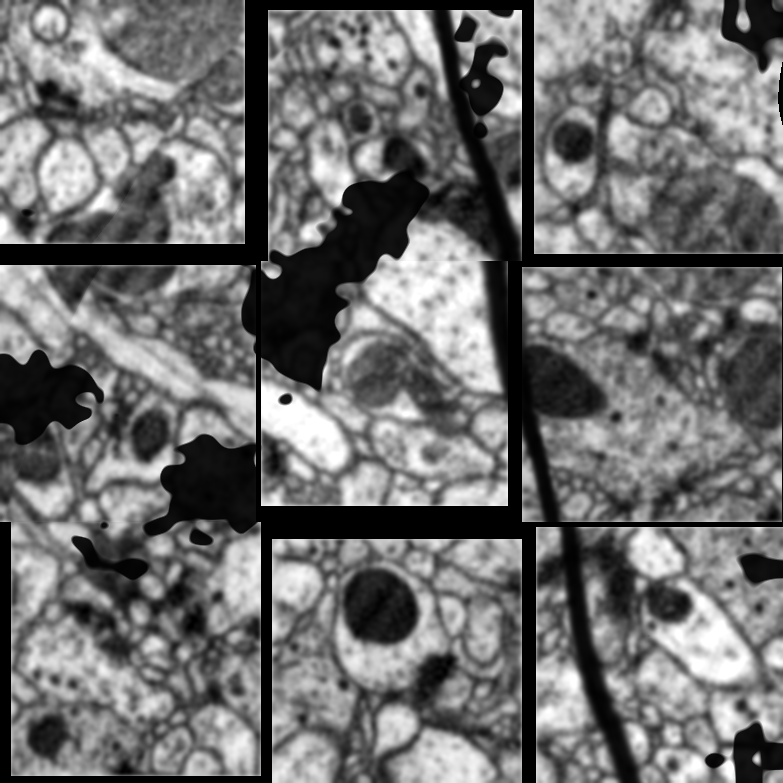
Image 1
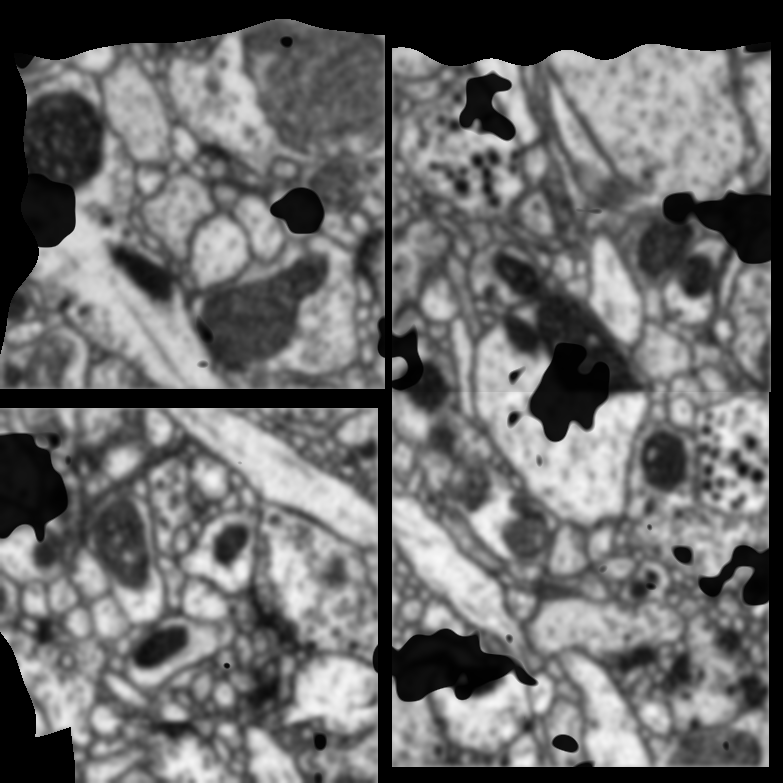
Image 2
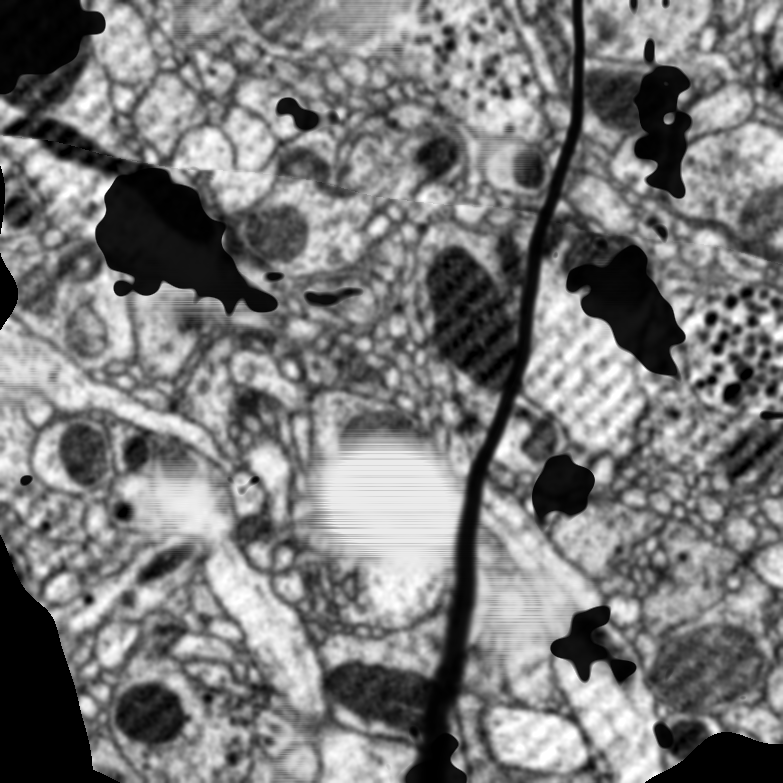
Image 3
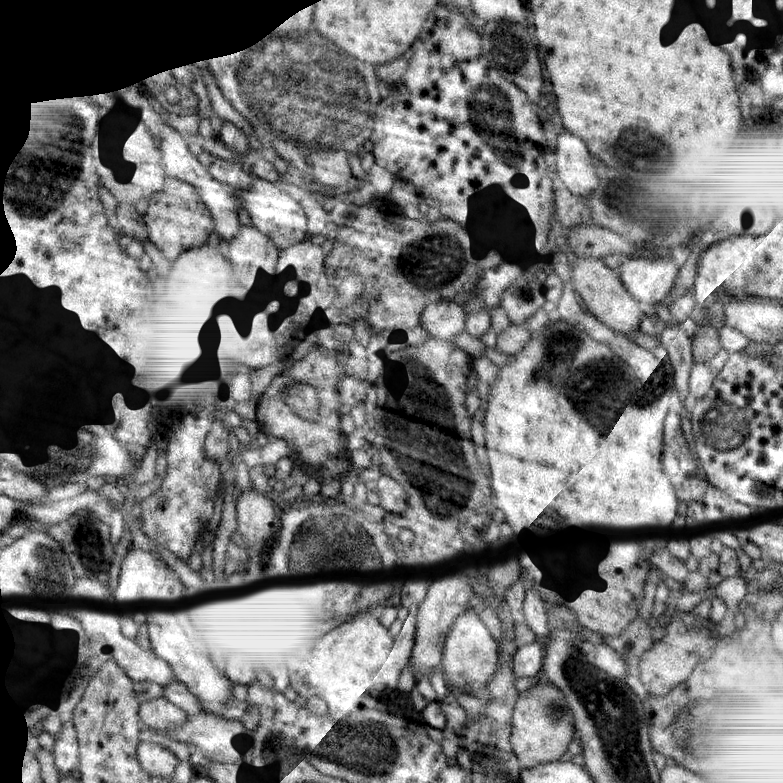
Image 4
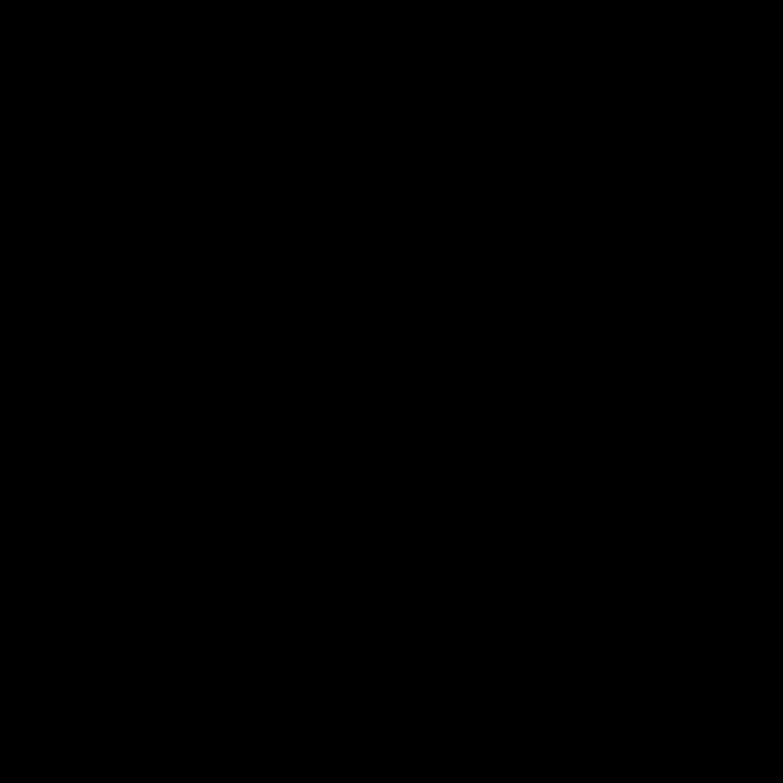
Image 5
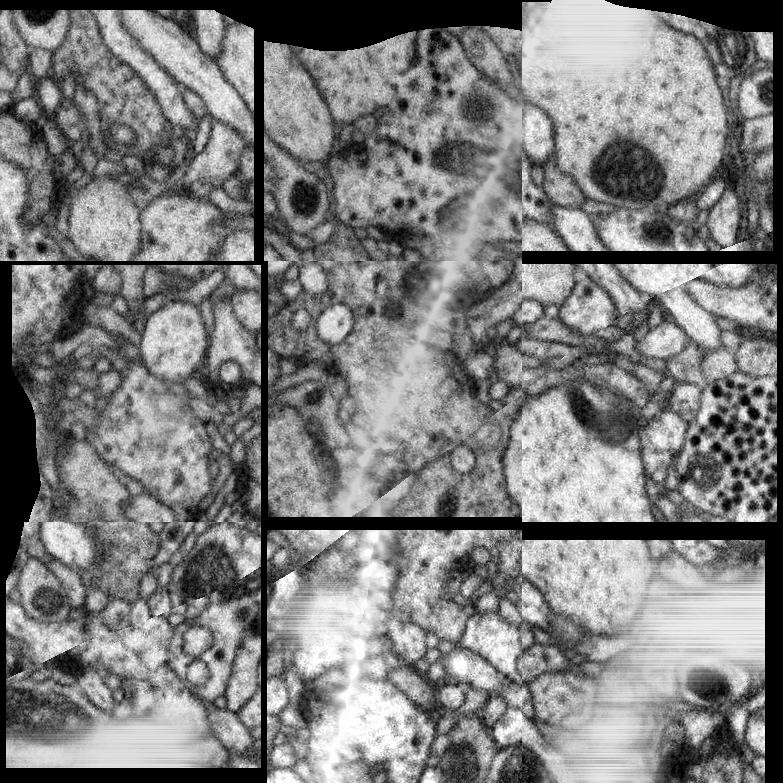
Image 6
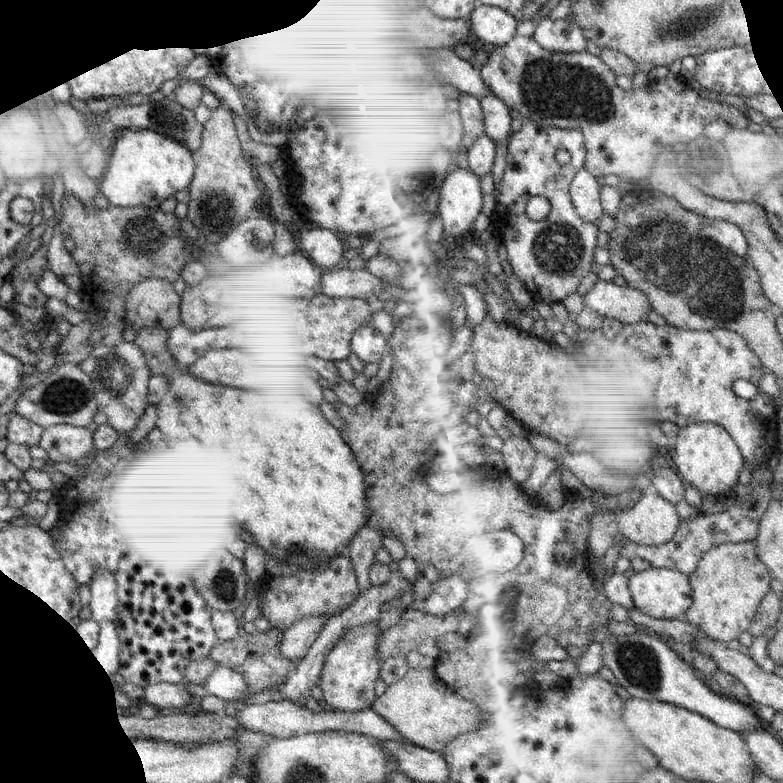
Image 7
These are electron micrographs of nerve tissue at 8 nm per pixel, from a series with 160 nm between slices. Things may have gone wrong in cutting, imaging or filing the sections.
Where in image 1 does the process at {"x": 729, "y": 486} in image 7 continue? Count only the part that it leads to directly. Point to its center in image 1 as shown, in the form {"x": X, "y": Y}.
{"x": 68, "y": 172}

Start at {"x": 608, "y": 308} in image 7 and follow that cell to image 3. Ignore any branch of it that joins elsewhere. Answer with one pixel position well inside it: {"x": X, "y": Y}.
{"x": 75, "y": 297}

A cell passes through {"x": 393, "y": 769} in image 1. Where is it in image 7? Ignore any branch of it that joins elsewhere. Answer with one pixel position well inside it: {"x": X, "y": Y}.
{"x": 147, "y": 169}

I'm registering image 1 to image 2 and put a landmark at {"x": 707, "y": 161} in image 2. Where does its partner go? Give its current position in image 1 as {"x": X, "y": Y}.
{"x": 572, "y": 30}

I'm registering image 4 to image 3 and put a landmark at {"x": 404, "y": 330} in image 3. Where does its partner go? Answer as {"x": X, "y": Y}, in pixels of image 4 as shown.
{"x": 361, "y": 435}

